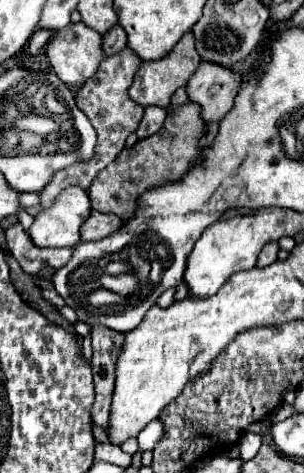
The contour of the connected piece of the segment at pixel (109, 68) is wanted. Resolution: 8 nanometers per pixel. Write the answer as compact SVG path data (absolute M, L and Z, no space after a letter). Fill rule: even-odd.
M122 49L120 53L112 55L112 57L106 57L96 75L90 77L76 93L76 105L86 113L86 117L90 119L92 127L96 129L96 135L98 135L98 141L96 141L96 149L94 149L94 157L90 161L78 161L66 169L60 169L58 173L54 173L54 177L50 179L50 185L46 185L46 189L42 189L40 193L40 205L42 207L50 207L56 199L56 195L68 187L68 185L78 185L80 189L88 189L92 179L96 177L98 171L102 171L108 163L112 163L118 153L124 149L124 143L126 143L126 137L138 129L140 125L140 119L144 115L144 109L140 105L136 105L134 101L130 101L128 97L128 87L134 79L134 73L138 69L142 61L130 53L130 49Z

